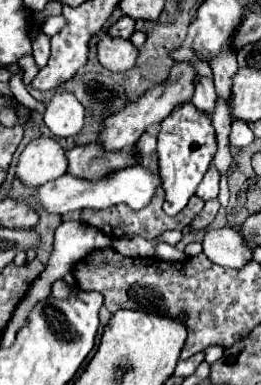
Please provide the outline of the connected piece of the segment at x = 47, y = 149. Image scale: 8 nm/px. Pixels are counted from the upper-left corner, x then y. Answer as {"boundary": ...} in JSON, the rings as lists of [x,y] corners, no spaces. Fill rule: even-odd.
{"boundary":[[[39,137],[31,141],[19,159],[17,179],[25,185],[43,185],[61,177],[67,171],[65,149],[51,137]]]}

